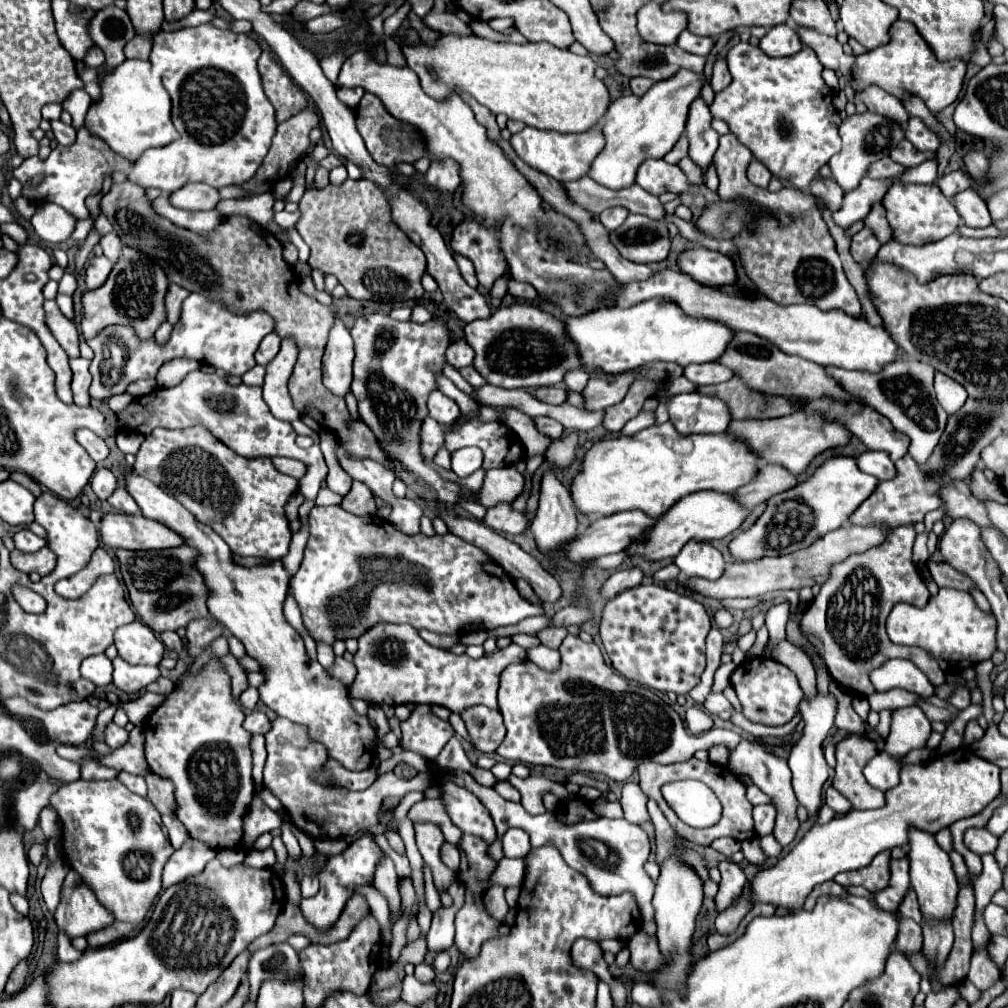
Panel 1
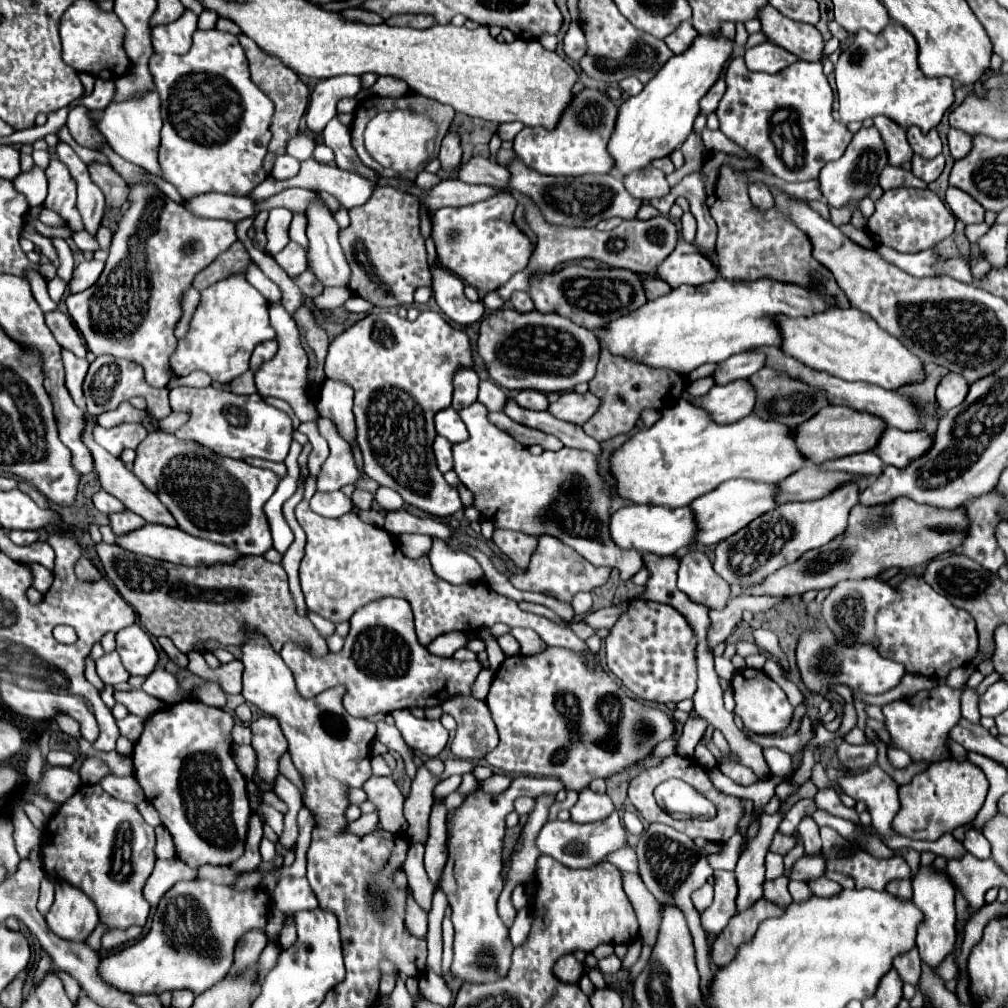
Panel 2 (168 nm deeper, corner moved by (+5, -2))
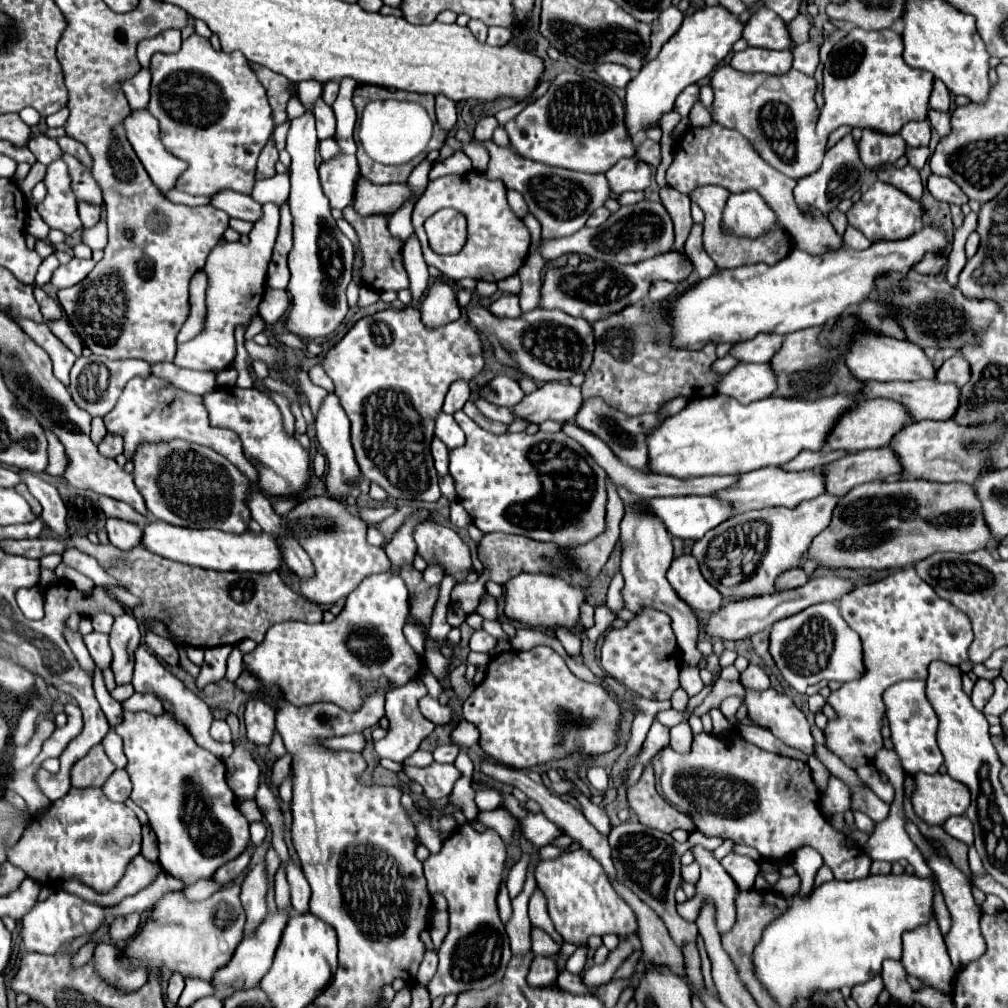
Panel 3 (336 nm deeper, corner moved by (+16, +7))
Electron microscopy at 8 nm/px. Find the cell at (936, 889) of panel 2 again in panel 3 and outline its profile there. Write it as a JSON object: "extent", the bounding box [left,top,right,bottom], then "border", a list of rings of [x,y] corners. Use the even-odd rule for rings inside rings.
{"extent":[902,920,956,994],"border":[[[938,920],[924,924],[924,928],[904,932],[902,962],[906,972],[924,980],[926,986],[932,986],[944,994],[950,994],[954,990],[956,970],[950,962]]]}

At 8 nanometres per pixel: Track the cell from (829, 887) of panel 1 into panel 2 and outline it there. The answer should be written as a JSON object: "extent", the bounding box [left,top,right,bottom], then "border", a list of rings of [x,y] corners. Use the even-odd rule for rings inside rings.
{"extent":[789,881,811,901],"border":[[[789,881],[789,893],[795,901],[803,901],[803,899],[811,897],[811,891],[809,891],[807,883],[803,883],[803,881]]]}

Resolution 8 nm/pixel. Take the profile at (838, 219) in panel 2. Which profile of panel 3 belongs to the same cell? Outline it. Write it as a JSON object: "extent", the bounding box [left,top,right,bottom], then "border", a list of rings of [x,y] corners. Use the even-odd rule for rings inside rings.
{"extent":[828,210,848,234],"border":[[[840,210],[830,212],[830,214],[828,214],[828,220],[832,222],[832,226],[836,228],[838,234],[844,234],[844,228],[846,228],[846,224],[848,224],[848,222],[846,222],[846,214],[842,214]]]}

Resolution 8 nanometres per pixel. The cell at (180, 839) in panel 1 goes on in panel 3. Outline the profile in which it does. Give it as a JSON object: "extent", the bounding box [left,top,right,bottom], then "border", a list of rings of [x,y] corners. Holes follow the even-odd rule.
{"extent":[142,826,158,860],"border":[[[142,826],[142,854],[150,860],[158,860],[158,844],[150,826]]]}

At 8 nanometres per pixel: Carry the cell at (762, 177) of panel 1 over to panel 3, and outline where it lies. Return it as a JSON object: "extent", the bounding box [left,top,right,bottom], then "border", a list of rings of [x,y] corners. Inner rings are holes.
{"extent":[724,190,776,238],"border":[[[748,190],[728,198],[724,208],[724,228],[732,230],[734,234],[758,238],[766,230],[772,230],[776,224],[776,214],[768,208],[760,194]]]}

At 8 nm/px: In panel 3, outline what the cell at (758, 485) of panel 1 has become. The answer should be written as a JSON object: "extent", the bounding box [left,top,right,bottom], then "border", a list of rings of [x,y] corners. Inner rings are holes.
{"extent":[824,448,902,496],"border":[[[890,448],[864,450],[848,454],[826,466],[828,476],[824,476],[824,484],[828,484],[826,492],[844,496],[854,486],[874,480],[886,480],[896,472],[902,472],[898,458],[890,452]]]}

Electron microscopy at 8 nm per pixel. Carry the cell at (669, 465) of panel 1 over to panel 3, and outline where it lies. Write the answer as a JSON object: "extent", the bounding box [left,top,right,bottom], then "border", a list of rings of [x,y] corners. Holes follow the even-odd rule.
{"extent":[646,396,856,476],"border":[[[708,396],[690,400],[682,412],[660,420],[656,428],[646,434],[648,444],[648,470],[662,476],[724,476],[724,474],[742,474],[764,466],[784,466],[802,450],[822,450],[826,434],[840,418],[844,410],[848,410],[856,402],[854,396],[830,396],[814,402],[806,400],[786,400],[786,398],[764,398],[752,404],[740,404],[728,396]]]}

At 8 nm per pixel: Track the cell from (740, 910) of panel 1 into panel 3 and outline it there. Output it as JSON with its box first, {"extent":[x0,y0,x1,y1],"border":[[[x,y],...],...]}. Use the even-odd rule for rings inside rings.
{"extent":[720,852,758,890],"border":[[[730,852],[720,862],[722,862],[724,870],[732,876],[732,880],[738,884],[740,890],[750,890],[754,886],[754,878],[758,874],[758,864],[750,856]]]}

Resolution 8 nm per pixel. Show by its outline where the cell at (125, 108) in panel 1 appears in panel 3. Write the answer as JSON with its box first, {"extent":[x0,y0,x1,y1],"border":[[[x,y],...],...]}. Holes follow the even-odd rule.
{"extent":[124,110,186,192],"border":[[[132,110],[124,118],[124,128],[128,142],[160,192],[174,188],[178,176],[186,170],[186,162],[178,160],[162,146],[158,120],[152,118],[148,110]]]}

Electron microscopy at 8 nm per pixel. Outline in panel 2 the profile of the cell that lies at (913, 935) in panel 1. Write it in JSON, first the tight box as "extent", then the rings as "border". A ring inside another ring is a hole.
{"extent":[893,947,921,987],"border":[[[915,947],[911,949],[911,953],[905,953],[903,957],[897,957],[893,961],[893,967],[897,969],[899,977],[905,983],[911,983],[915,987],[919,987],[919,979],[921,979],[921,961],[919,961],[919,953],[915,953]]]}

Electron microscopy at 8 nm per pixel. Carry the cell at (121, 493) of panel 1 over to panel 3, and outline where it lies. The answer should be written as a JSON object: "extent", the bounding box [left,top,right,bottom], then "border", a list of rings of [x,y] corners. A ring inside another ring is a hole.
{"extent":[106,518,142,550],"border":[[[108,518],[106,520],[106,532],[110,542],[120,548],[120,550],[130,550],[134,546],[140,546],[140,538],[142,538],[142,528],[134,522],[128,520],[114,520]]]}

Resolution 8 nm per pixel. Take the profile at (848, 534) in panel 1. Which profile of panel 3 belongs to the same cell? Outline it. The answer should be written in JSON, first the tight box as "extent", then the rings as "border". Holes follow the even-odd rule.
{"extent":[804,480,996,570],"border":[[[904,480],[904,482],[868,482],[852,488],[838,500],[828,528],[824,528],[810,544],[804,560],[816,560],[824,570],[852,568],[852,570],[896,570],[920,562],[934,552],[974,552],[980,548],[996,548],[986,522],[982,518],[980,502],[970,484],[960,482],[930,482],[930,480]]]}

